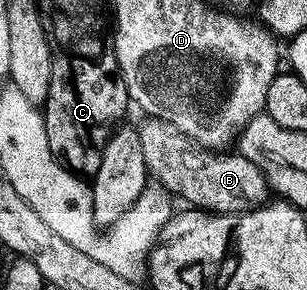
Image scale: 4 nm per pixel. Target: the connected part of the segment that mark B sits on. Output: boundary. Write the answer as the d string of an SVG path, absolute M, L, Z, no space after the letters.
M144 117L142 121L137 129L148 175L176 199L184 198L191 205L188 207L202 208L219 216L238 216L268 201L266 176L243 154L207 150L161 120Z

